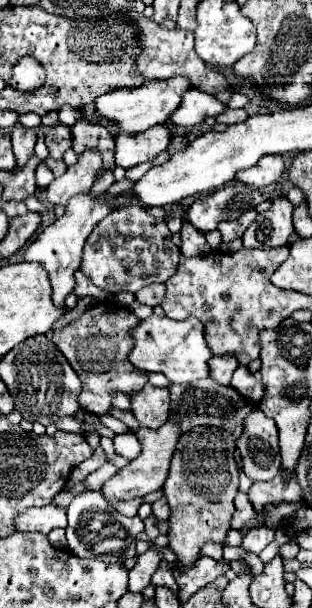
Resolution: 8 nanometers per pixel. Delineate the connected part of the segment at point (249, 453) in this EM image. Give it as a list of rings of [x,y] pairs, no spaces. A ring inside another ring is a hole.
[[[260,409],[244,419],[244,431],[236,441],[242,457],[242,471],[252,481],[270,481],[280,471],[278,429]]]

